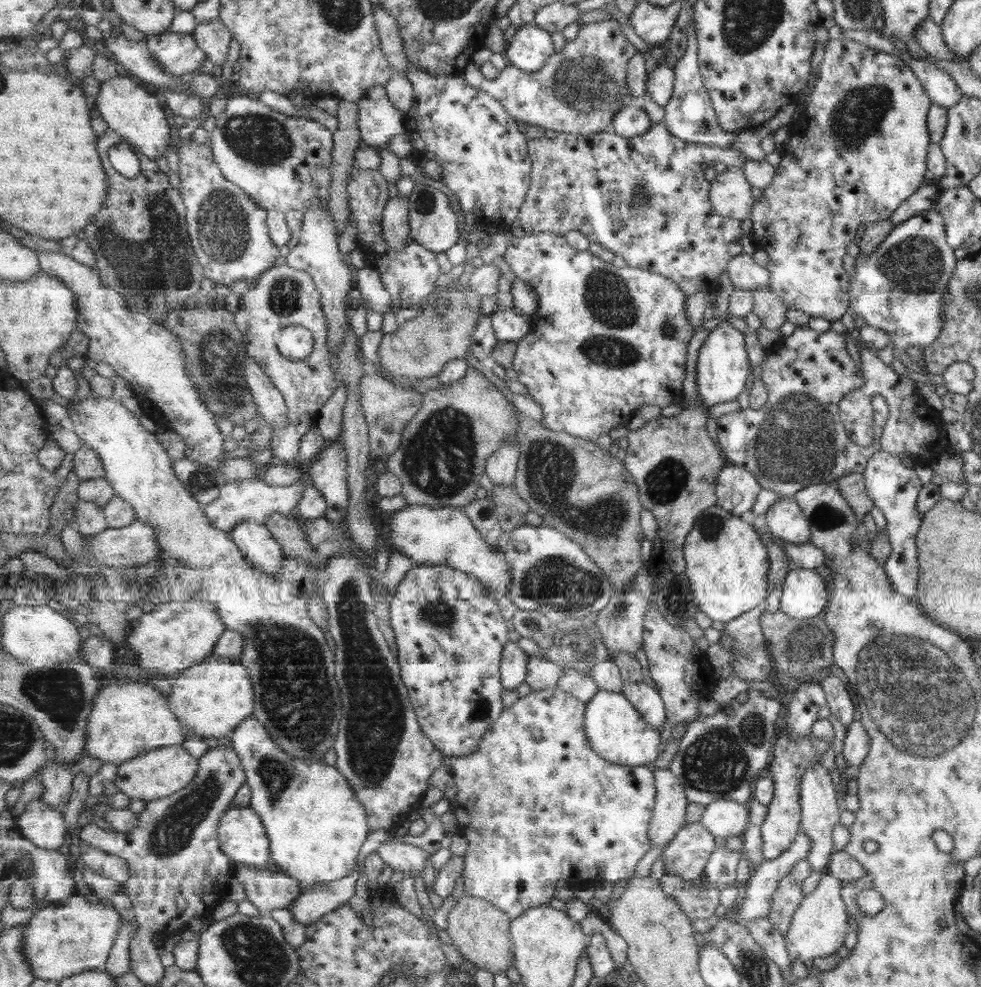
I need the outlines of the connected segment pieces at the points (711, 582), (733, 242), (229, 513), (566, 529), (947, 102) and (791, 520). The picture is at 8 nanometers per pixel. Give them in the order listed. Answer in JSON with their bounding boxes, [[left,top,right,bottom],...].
[[686,505,769,623],[510,122,746,295],[203,477,306,532],[514,408,649,591],[900,50,963,109],[759,498,809,544]]

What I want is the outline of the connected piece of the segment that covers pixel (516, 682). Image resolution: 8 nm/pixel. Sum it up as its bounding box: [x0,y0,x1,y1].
[502,641,529,691]

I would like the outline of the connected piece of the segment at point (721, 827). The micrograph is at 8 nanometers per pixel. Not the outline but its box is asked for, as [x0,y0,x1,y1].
[701,800,748,838]

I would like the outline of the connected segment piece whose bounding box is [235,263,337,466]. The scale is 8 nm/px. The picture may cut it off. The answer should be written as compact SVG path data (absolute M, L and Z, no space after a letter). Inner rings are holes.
M284 263L265 271L258 284L243 293L240 307L235 319L238 321L239 331L247 336L248 354L263 367L287 401L288 421L281 428L274 429L272 451L276 457L293 466L298 464L297 457L303 436L316 428L319 410L335 394L337 388L335 372L331 368L335 354L332 354L328 344L331 324L323 309L322 294L307 271L297 270ZM287 326L303 326L313 333L314 349L305 360L291 360L281 354L276 342L280 332Z

